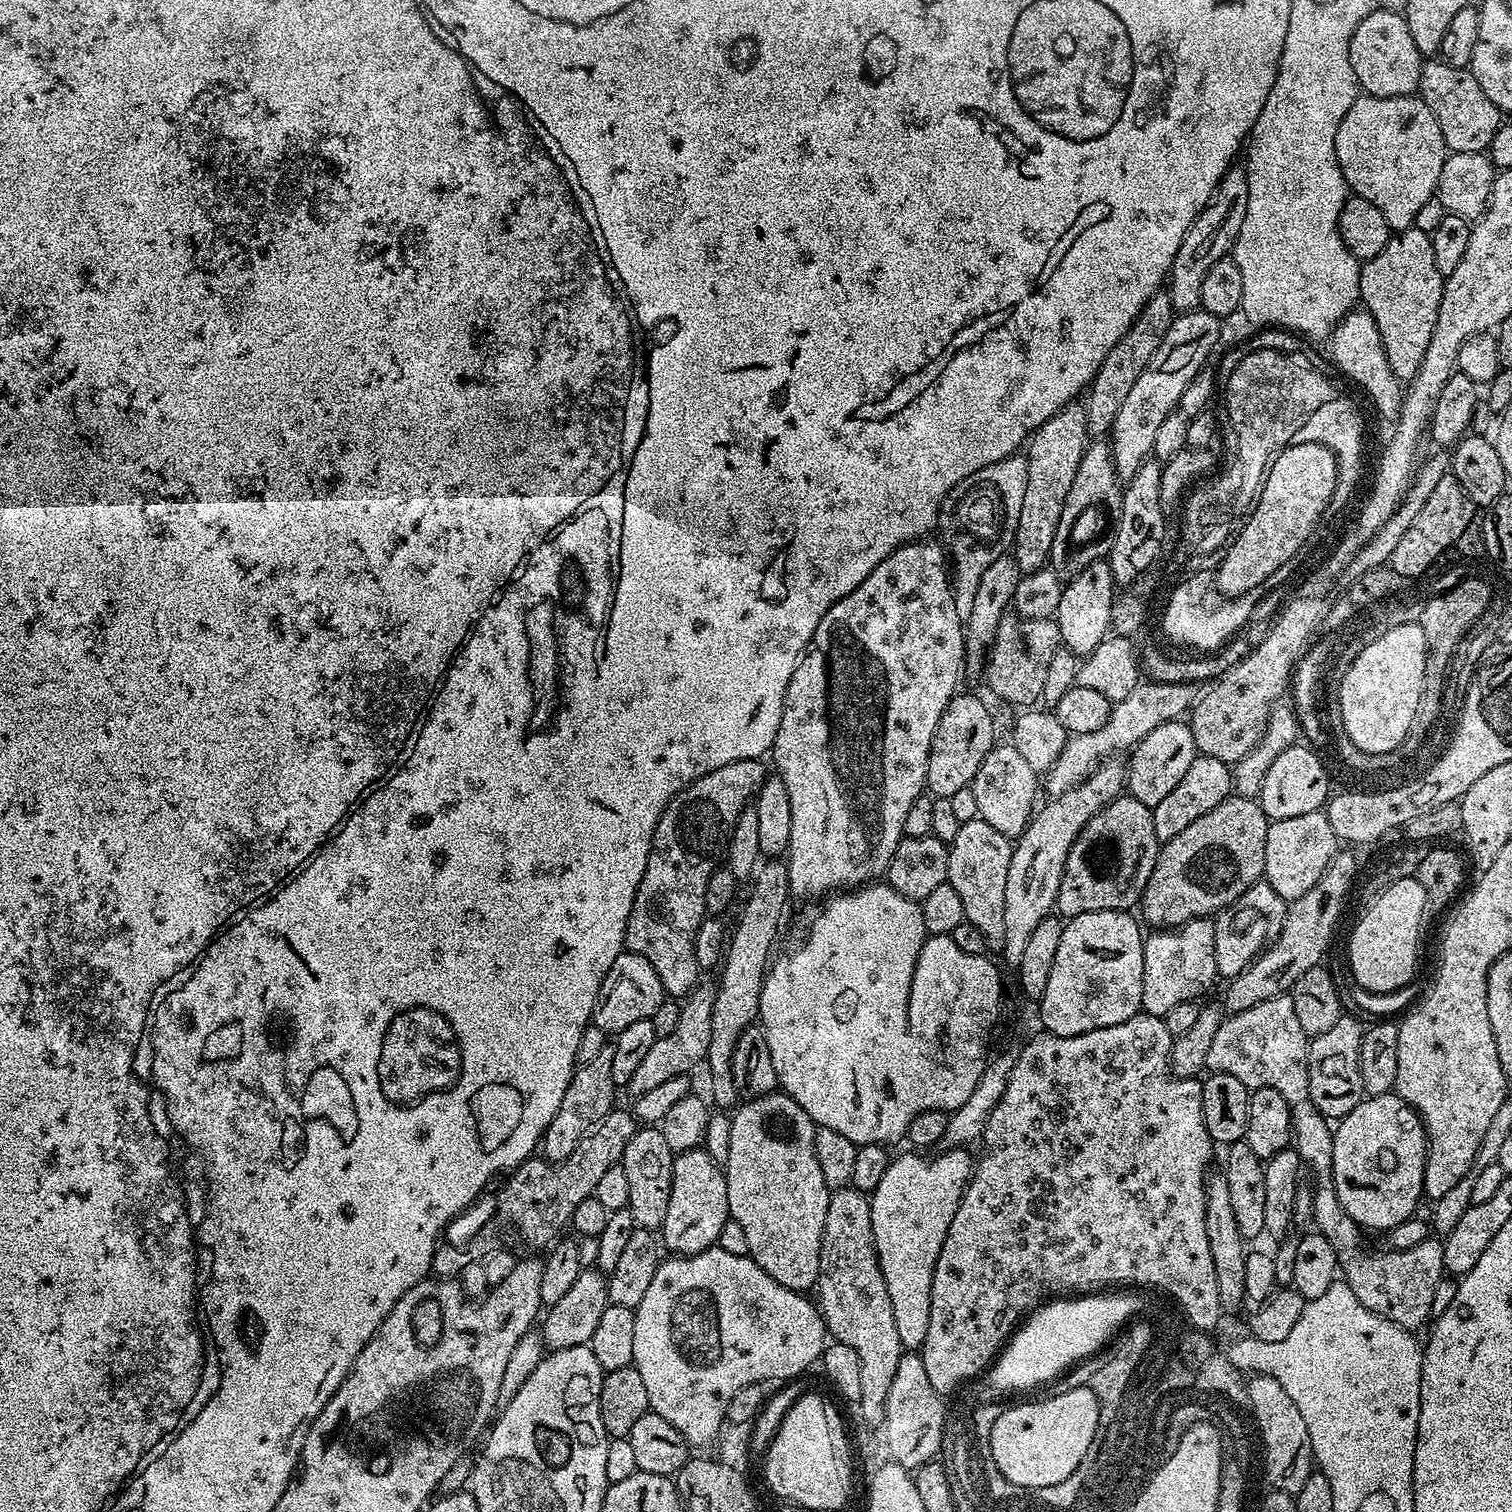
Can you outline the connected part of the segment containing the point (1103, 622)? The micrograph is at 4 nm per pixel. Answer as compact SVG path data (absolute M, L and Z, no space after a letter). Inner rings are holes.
M1107 559L1096 560L1086 570L1071 577L1063 585L1064 593L1058 602L1055 622L1060 628L1063 647L1068 648L1077 658L1089 656L1109 635L1112 623L1112 605L1114 603L1114 581Z

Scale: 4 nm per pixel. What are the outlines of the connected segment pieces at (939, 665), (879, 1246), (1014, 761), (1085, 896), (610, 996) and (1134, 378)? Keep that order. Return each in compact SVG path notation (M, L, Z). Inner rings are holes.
M909 542L901 548L895 548L885 560L874 566L866 582L862 582L862 586L850 590L846 598L834 602L834 606L826 610L826 614L818 622L818 630L814 630L808 648L800 657L790 678L790 686L784 699L782 722L772 743L770 757L772 756L773 762L776 763L775 771L782 778L782 782L786 782L786 791L790 794L792 830L786 851L786 863L789 870L789 890L793 897L824 898L837 890L855 890L879 881L887 873L890 858L894 858L894 850L898 850L901 840L905 837L904 823L906 813L910 811L910 802L914 802L925 791L930 742L934 738L938 718L942 718L942 710L946 710L952 697L957 695L956 675L959 672L963 673L965 667L964 625L954 606L946 552L936 544L924 543L928 542Z
M961 1147L941 1151L932 1161L924 1156L900 1156L897 1160L895 1157L886 1174L882 1174L882 1182L871 1193L876 1253L886 1278L886 1290L890 1290L901 1349L920 1350L926 1342L926 1330L930 1330L932 1271L974 1170L973 1157L968 1157L968 1153L967 1147Z
M1011 742L997 743L990 754L982 758L982 766L978 766L978 774L974 774L970 785L978 802L979 819L990 822L998 834L1019 838L1028 828L1037 807L1036 780L1038 774L1030 770L1030 765L1024 761L1022 754L1018 754L1018 750L1014 750Z
M1121 794L1086 822L1078 834L1058 886L1055 911L1061 917L1094 914L1098 910L1123 912L1141 903L1146 882L1154 872L1162 841L1154 834L1152 809L1134 797Z
M622 951L614 958L614 966L606 970L606 978L602 978L602 986L598 990L596 1005L592 1011L592 1023L606 1034L615 1034L626 1030L633 1022L651 1020L654 1010L662 1006L666 993L662 986L662 978L658 978L658 970L642 958L642 954Z
M1167 291L1156 292L1148 299L1144 309L1140 311L1138 318L1130 326L1130 330L1126 330L1126 334L1118 338L1114 350L1106 354L1098 374L1087 389L1088 404L1083 405L1084 413L1088 415L1089 437L1103 437L1111 429L1118 410L1122 410L1122 402L1126 402L1126 394L1130 394L1134 382L1138 382L1142 370L1150 366L1150 358L1154 358L1158 346L1162 346L1162 338L1166 338L1173 319L1172 303Z

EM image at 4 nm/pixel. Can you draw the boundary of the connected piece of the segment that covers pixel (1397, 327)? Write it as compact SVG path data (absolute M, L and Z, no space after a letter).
M1420 226L1397 231L1382 254L1374 254L1360 265L1359 303L1377 324L1390 370L1401 382L1412 380L1422 358L1426 358L1426 346L1430 346L1434 322L1438 322L1438 306L1442 306L1445 279L1434 264L1431 235Z

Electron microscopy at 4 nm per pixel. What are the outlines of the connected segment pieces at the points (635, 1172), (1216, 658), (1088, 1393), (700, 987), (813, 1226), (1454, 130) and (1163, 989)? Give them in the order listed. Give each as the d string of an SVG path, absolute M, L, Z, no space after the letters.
M637 1127L634 1138L626 1142L620 1164L626 1170L630 1190L627 1208L634 1218L637 1228L649 1230L663 1229L666 1222L666 1209L670 1206L670 1182L672 1181L672 1162L674 1154L666 1138L662 1138L659 1127Z
M1263 598L1257 599L1252 615L1248 617L1248 623L1244 625L1239 634L1220 645L1219 648L1209 651L1207 654L1192 654L1196 656L1175 656L1164 648L1159 648L1154 641L1148 640L1138 648L1138 659L1146 673L1147 679L1152 682L1176 682L1178 684L1196 684L1200 680L1215 681L1216 677L1230 670L1239 660L1246 658L1266 638L1270 627L1268 615L1272 612L1272 604Z
M1091 1387L1068 1388L1049 1400L1036 1400L1033 1404L1020 1404L1017 1408L1008 1408L999 1413L993 1422L990 1434L990 1450L998 1470L1010 1482L1020 1487L1034 1489L1042 1486L1054 1486L1061 1474L1070 1471L1070 1462L1078 1459L1078 1453L1084 1452L1086 1438L1092 1436L1094 1422L1098 1419L1098 1398L1094 1398Z
M701 982L692 989L690 995L683 1001L678 1018L678 1026L670 1030L670 1034L656 1037L654 1046L650 1046L650 1054L634 1070L634 1078L630 1078L627 1091L632 1091L633 1097L646 1094L646 1090L655 1090L660 1083L669 1078L688 1076L696 1063L703 1061L710 1044L711 1011L714 1010L716 988L707 982Z
M783 1090L745 1099L731 1113L731 1117L730 1154L724 1173L729 1217L742 1226L750 1245L748 1255L754 1263L762 1266L762 1270L766 1270L774 1282L795 1292L807 1293L815 1289L816 1280L820 1277L822 1230L826 1226L830 1195L826 1178L822 1178L822 1166L818 1166L818 1126L810 1114L806 1114L806 1110L802 1110L802 1106L798 1106L798 1102L794 1102L794 1098L790 1098Z
M1429 59L1420 70L1418 95L1426 102L1426 106L1430 106L1434 118L1438 118L1438 127L1442 129L1442 138L1449 153L1484 152L1500 129L1500 109L1490 102L1490 98L1486 98L1482 86L1478 86L1478 78L1474 78L1468 68L1446 66L1439 59Z
M1211 919L1191 920L1178 928L1156 930L1144 936L1144 973L1141 1009L1161 1018L1178 1002L1199 1001L1200 995L1218 980L1214 962L1216 925Z

